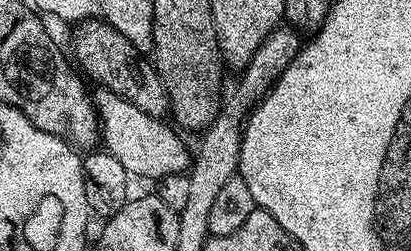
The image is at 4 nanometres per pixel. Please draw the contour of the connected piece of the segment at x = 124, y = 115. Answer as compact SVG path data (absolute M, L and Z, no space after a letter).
M105 89L93 92L94 111L98 114L98 129L100 132L101 146L131 177L138 175L142 179L157 181L160 177L168 177L168 173L183 173L192 162L191 148L186 148L186 143L177 135L177 130L172 131L162 119L156 119L136 109L124 97Z

